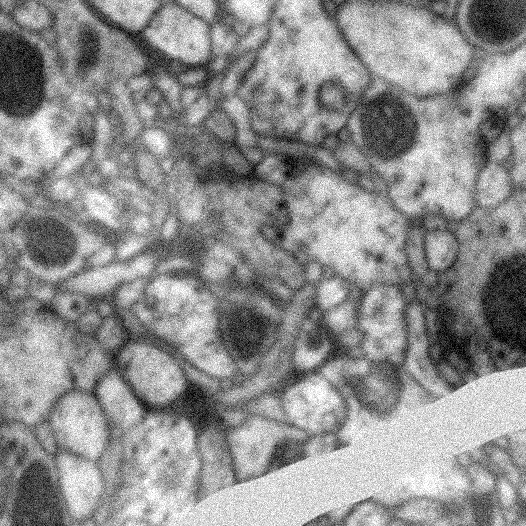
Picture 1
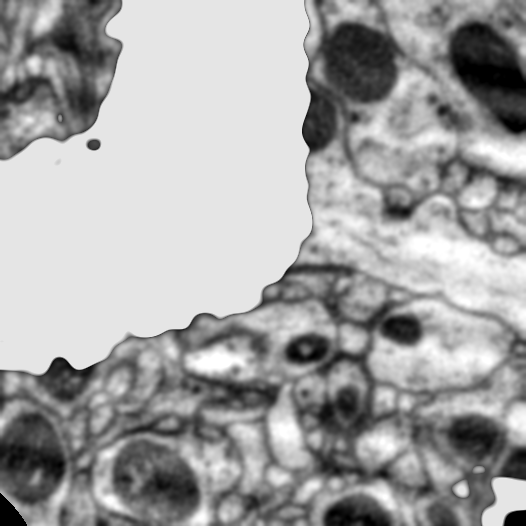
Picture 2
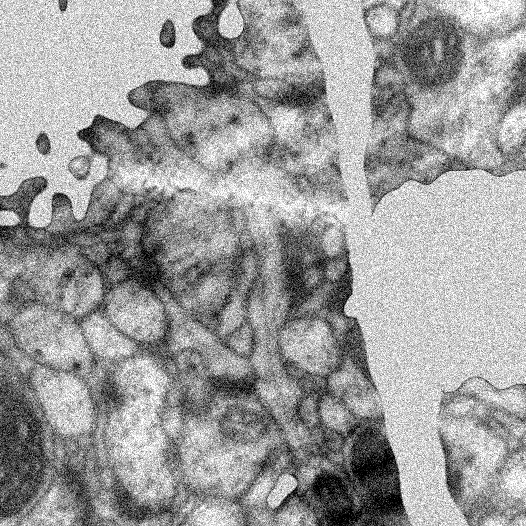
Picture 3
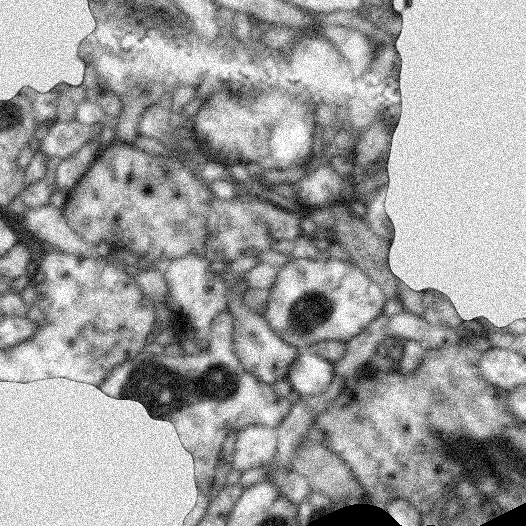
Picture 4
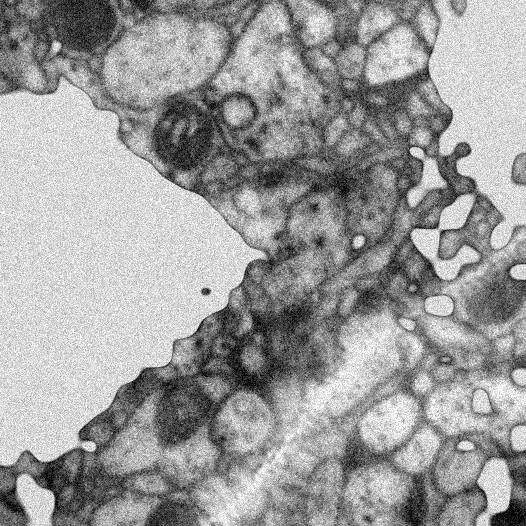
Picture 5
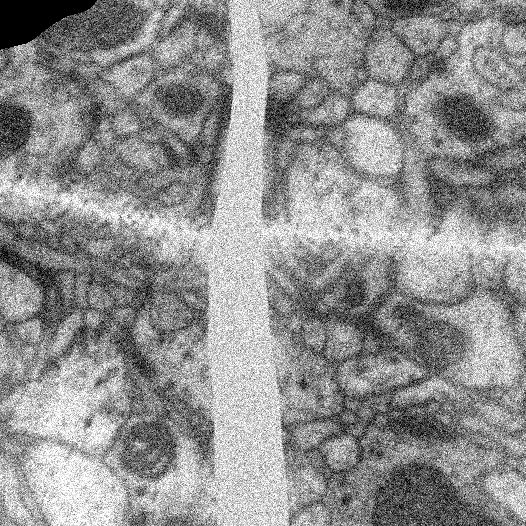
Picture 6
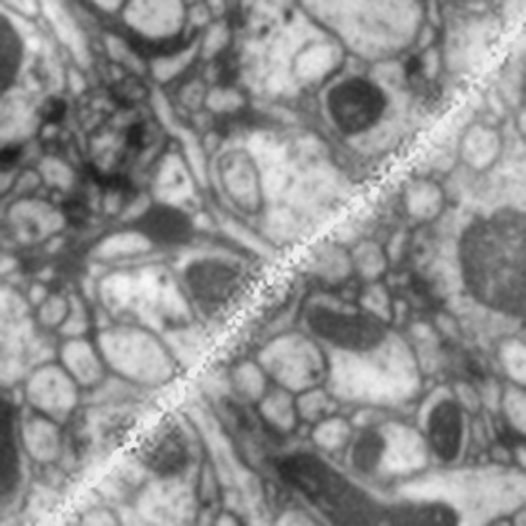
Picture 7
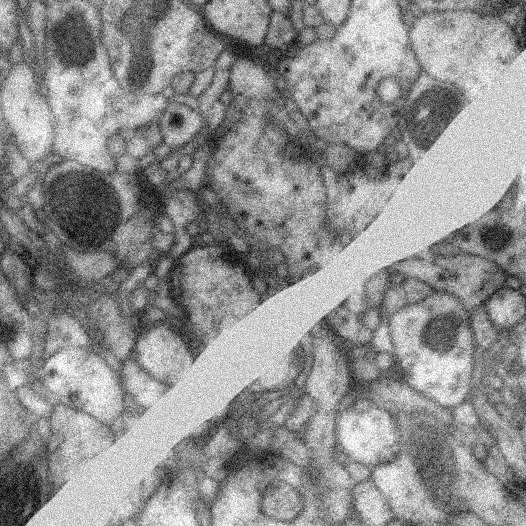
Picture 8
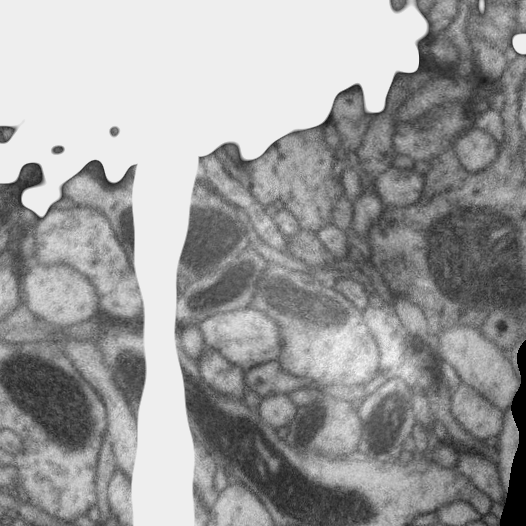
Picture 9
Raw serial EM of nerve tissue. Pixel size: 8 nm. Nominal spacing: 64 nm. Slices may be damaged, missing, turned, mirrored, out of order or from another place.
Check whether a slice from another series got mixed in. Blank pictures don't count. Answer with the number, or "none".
2

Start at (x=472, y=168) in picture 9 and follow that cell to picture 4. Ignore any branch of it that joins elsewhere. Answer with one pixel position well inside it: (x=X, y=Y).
(x=255, y=445)

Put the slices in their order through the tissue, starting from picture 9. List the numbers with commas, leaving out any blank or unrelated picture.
9, 7, 6, 1, 5, 3, 8, 4

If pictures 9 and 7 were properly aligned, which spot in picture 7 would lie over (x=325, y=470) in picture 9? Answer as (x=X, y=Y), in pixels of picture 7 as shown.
(x=393, y=485)

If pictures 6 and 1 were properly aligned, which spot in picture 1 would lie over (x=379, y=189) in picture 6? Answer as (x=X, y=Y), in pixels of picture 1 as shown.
(x=197, y=367)

